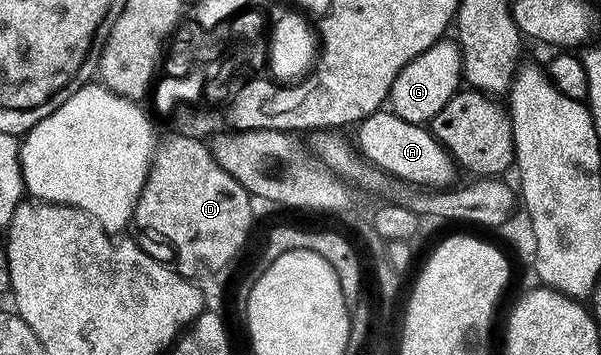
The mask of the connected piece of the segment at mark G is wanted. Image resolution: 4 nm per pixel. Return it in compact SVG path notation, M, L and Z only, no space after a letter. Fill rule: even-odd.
M442 39L416 58L413 58L395 78L389 96L394 114L408 123L422 126L432 122L435 114L456 94L463 76L461 74L461 49L456 40Z

